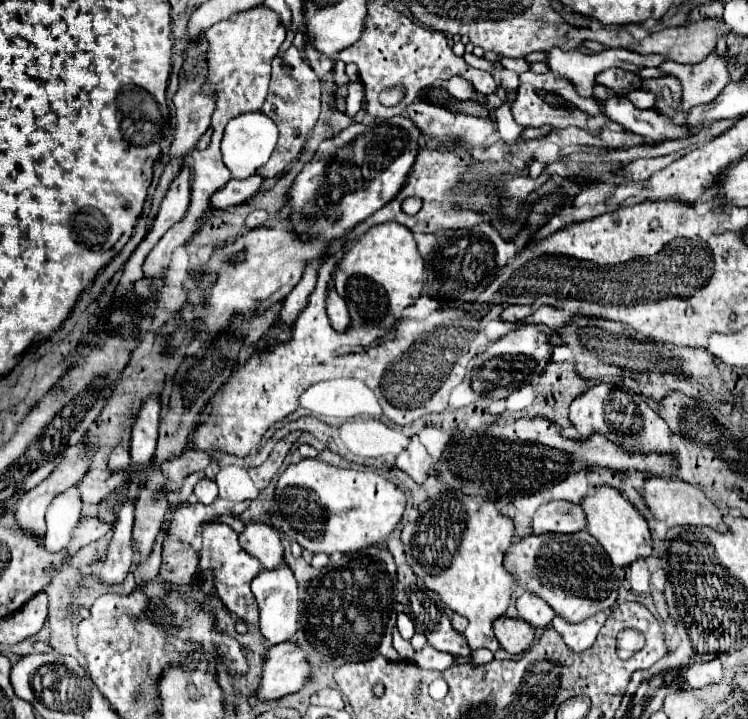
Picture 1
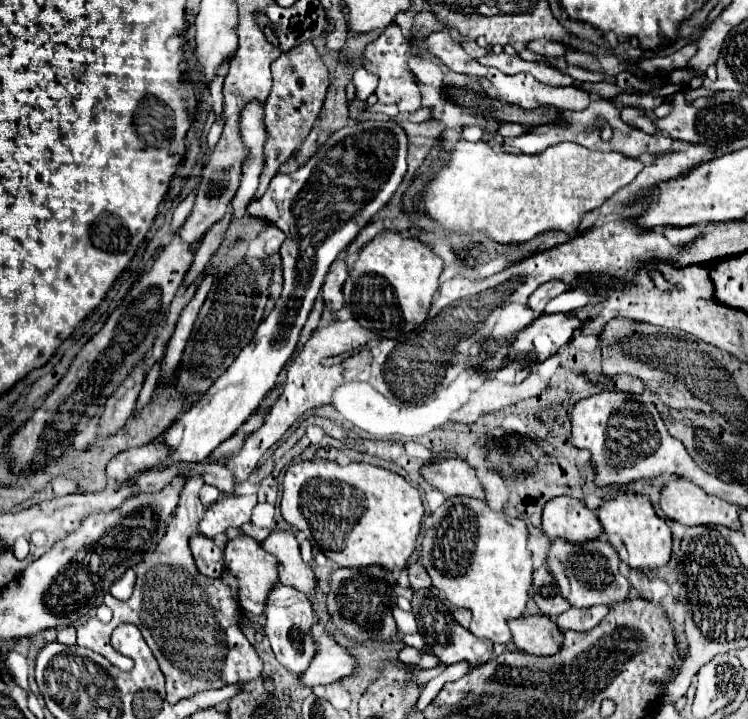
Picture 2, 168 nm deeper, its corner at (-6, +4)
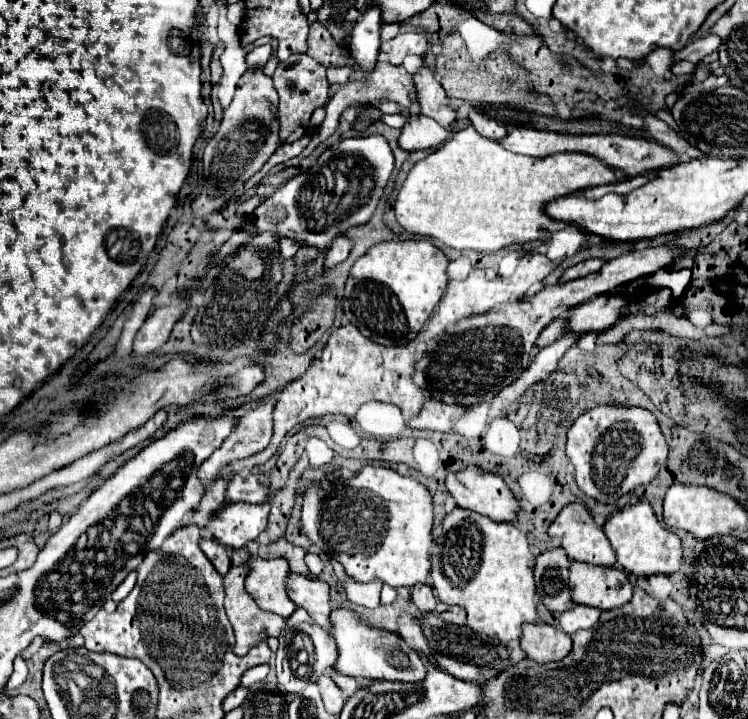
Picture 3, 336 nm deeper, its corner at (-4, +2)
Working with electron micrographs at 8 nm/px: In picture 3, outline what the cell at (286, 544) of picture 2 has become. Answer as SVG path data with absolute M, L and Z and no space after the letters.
M290 572L286 578L286 590L290 600L296 602L296 606L302 606L312 620L322 626L326 632L330 630L330 598L328 598L328 584L318 580L318 578L310 578L306 574L296 574Z

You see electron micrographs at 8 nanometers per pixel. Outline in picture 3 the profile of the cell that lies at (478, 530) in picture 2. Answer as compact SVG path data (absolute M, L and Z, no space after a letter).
M456 508L444 516L440 536L434 540L430 556L432 570L430 582L438 592L438 598L448 606L460 606L468 614L468 626L476 634L498 638L502 644L520 638L524 622L536 622L536 592L534 592L534 556L528 538L514 522L494 522L482 514Z

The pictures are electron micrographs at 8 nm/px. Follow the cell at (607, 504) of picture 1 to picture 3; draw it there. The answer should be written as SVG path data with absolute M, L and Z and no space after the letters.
M638 500L636 504L614 512L608 518L608 522L604 524L604 532L606 532L610 544L616 552L616 562L626 572L630 572L634 576L652 576L652 574L674 574L674 572L678 572L680 558L682 558L680 538L674 532L664 530L658 524L648 500Z

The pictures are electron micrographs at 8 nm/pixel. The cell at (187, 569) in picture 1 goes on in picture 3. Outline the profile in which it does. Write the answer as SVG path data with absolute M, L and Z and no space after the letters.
M202 538L200 540L200 548L202 552L210 558L210 562L214 564L214 568L226 576L228 570L230 570L230 556L226 552L226 546L222 546L220 542L216 542L214 538Z

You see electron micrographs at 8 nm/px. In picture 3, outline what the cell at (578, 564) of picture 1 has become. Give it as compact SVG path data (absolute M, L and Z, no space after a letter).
M570 560L570 590L576 604L612 610L624 606L632 598L632 584L624 570L608 566L590 566Z

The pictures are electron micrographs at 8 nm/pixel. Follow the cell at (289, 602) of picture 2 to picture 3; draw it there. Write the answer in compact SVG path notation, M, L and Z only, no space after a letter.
M296 608L294 614L286 620L282 634L278 636L280 648L276 652L276 676L282 688L290 694L302 694L304 688L318 680L322 672L334 666L336 662L336 642L334 638L322 630L316 622L312 622L306 610Z

